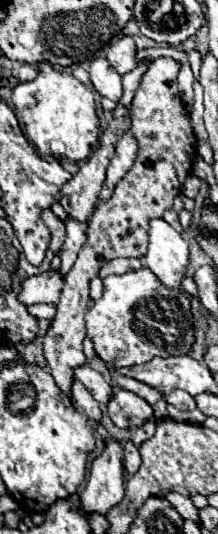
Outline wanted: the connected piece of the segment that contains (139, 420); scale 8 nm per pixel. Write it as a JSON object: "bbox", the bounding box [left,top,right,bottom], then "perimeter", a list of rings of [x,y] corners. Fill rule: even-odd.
{"bbox":[107,386,153,430],"perimeter":[[[119,386],[113,388],[113,398],[107,404],[107,412],[115,426],[131,430],[145,424],[153,416],[153,408],[147,400]]]}

